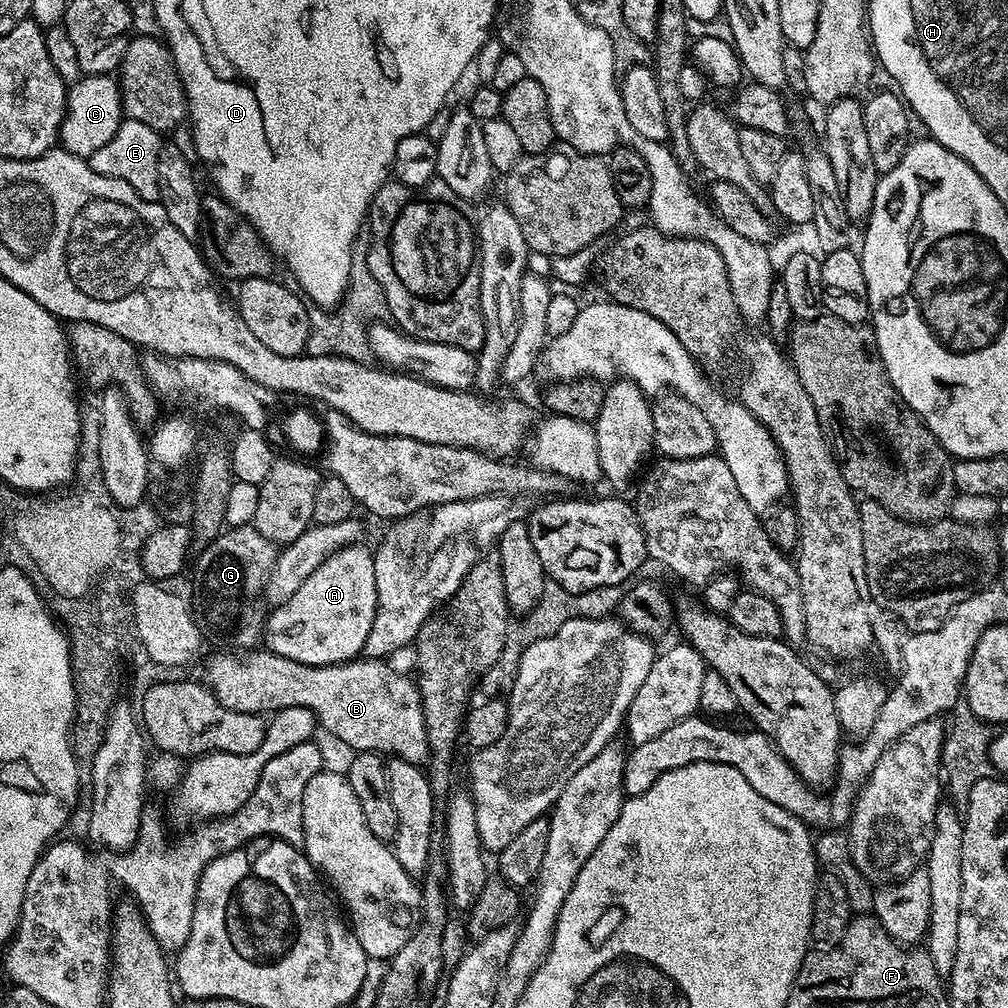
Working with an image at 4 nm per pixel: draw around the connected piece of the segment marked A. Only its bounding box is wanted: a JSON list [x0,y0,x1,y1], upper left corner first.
[266,543,376,668]

